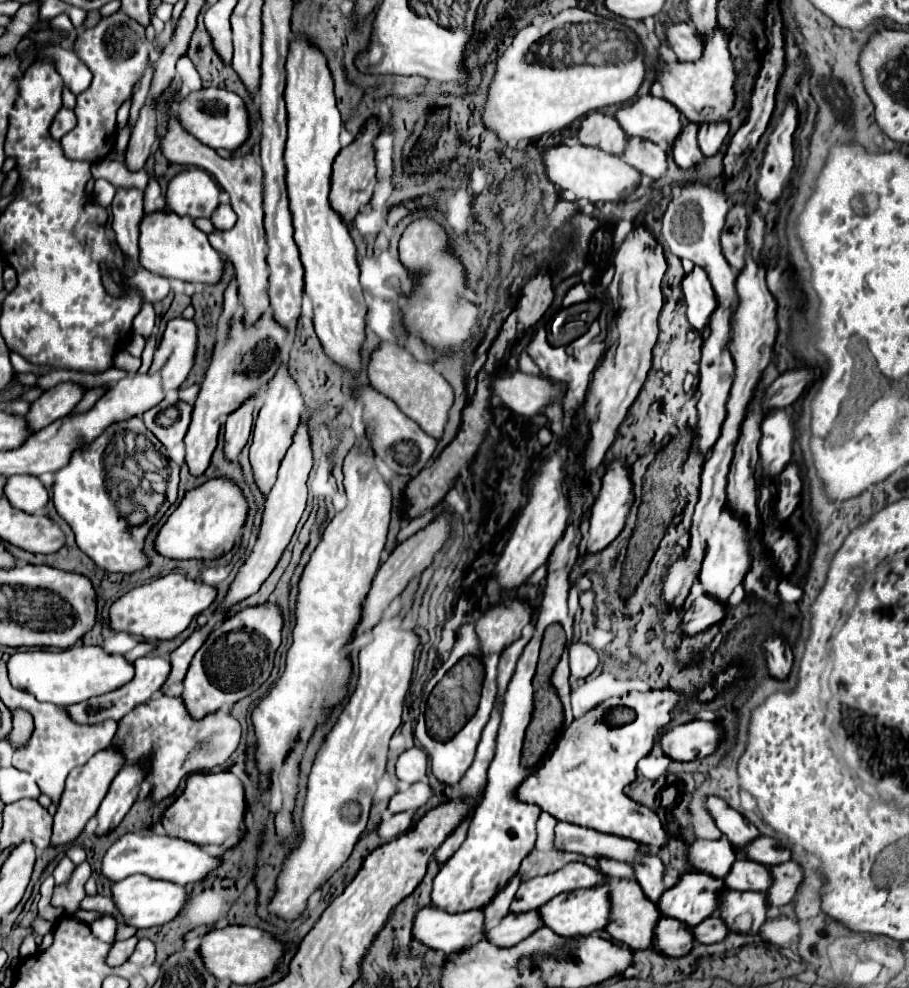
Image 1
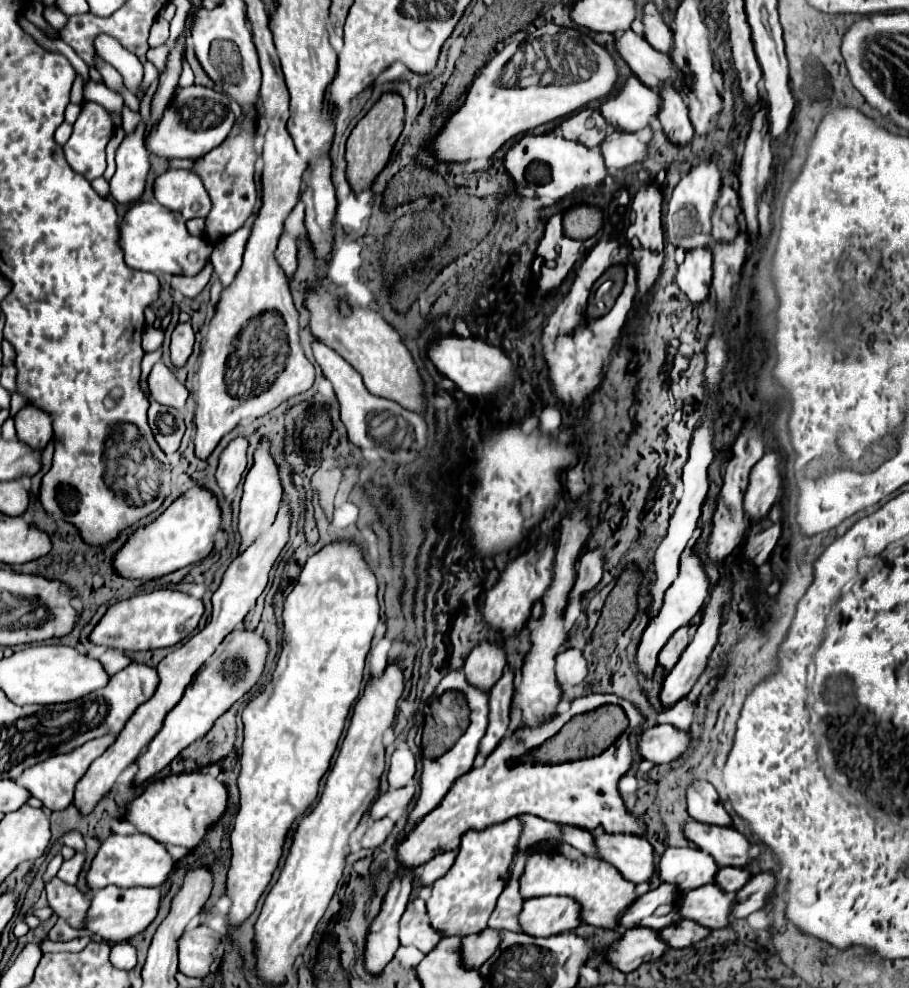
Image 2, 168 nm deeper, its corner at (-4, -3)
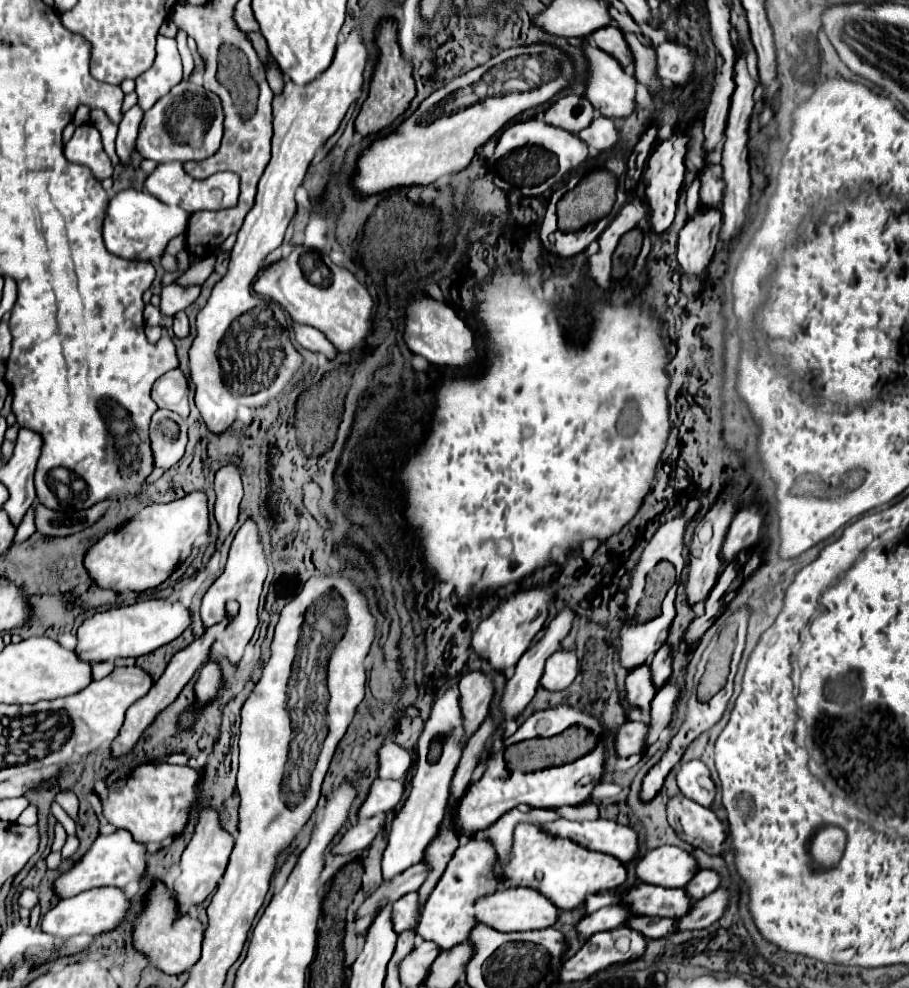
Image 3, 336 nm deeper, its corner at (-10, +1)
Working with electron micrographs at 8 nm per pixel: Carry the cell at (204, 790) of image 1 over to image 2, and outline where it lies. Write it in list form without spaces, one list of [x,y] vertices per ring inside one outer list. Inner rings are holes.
[[[203,773],[171,775],[163,781],[151,783],[141,797],[137,797],[129,807],[125,821],[131,821],[139,833],[145,833],[167,845],[167,851],[175,860],[191,853],[203,843],[207,831],[223,819],[227,811],[229,791],[227,785]]]

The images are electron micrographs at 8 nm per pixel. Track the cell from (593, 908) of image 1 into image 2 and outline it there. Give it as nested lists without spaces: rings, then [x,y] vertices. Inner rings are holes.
[[[535,897],[523,903],[519,923],[527,935],[553,937],[581,925],[581,905],[569,897]]]

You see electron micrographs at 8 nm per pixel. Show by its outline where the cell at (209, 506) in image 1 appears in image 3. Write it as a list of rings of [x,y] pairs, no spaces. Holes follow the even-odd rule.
[[[191,493],[167,505],[149,505],[125,521],[117,531],[103,535],[85,555],[85,567],[97,587],[125,591],[147,591],[161,585],[175,567],[191,553],[195,537],[207,533],[209,509],[205,493]]]

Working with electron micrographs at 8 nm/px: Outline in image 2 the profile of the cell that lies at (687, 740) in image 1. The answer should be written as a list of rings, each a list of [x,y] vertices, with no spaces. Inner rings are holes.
[[[673,725],[645,729],[639,737],[639,753],[653,763],[671,763],[681,759],[691,747],[691,735]]]

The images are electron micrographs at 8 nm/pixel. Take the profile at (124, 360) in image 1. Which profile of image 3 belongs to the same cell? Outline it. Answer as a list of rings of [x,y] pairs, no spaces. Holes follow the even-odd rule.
[[[171,369],[161,375],[153,385],[153,401],[159,407],[171,409],[181,417],[189,415],[189,385],[181,369]]]

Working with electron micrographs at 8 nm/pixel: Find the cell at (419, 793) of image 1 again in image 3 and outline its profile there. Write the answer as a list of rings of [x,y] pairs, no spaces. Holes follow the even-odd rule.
[[[403,777],[403,781],[397,781],[397,779],[385,779],[395,781],[383,781],[383,779],[375,779],[369,787],[369,793],[367,793],[367,799],[363,801],[357,817],[359,819],[367,819],[367,817],[373,817],[377,813],[385,813],[389,809],[395,809],[395,805],[401,801],[401,793],[404,791],[404,782],[406,777]]]

